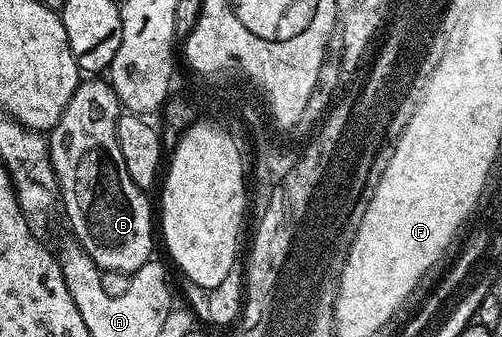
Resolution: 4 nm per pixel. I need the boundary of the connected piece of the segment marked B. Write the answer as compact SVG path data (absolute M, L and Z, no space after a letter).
M106 79L79 80L64 115L49 130L50 158L54 174L58 180L58 195L61 208L66 208L66 217L70 220L73 240L78 241L88 251L90 258L99 269L110 273L133 275L146 261L151 260L156 241L156 221L150 218L150 201L147 194L128 175L124 155L120 155L120 143L116 139L116 123L120 112L118 96Z

